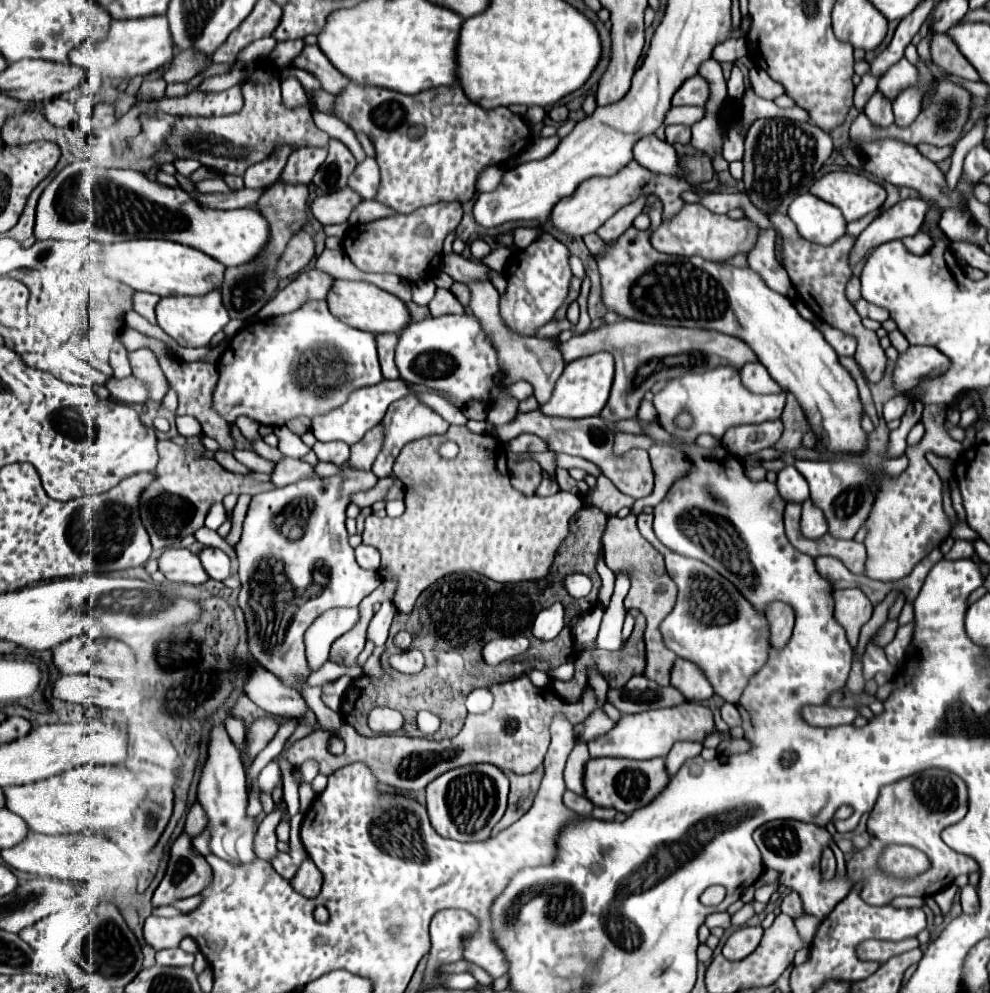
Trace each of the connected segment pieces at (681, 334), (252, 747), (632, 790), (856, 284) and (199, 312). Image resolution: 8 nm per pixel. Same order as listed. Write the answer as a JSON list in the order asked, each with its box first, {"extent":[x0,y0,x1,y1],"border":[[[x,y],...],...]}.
[{"extent":[559,319,759,421],"border":[[[619,319],[599,329],[589,329],[581,335],[573,335],[569,341],[559,343],[559,351],[563,353],[565,363],[571,363],[573,359],[587,357],[599,351],[613,353],[617,365],[615,381],[613,381],[611,397],[605,409],[601,411],[601,417],[607,421],[635,419],[639,401],[661,379],[675,379],[685,373],[699,373],[699,371],[715,369],[719,365],[731,365],[735,369],[741,369],[749,361],[759,361],[753,349],[745,341],[739,341],[737,337],[719,331],[647,325],[627,319]]]},{"extent":[243,715,281,765],"border":[[[271,715],[259,717],[257,721],[253,721],[253,725],[249,727],[249,731],[245,735],[245,755],[243,755],[245,765],[251,765],[253,759],[257,757],[257,753],[269,745],[269,741],[275,737],[279,725],[281,723]]]},{"extent":[583,757,669,813],"border":[[[599,757],[589,759],[585,763],[583,773],[583,787],[585,797],[597,807],[611,807],[621,813],[633,813],[639,807],[649,805],[669,783],[669,775],[665,771],[663,759],[651,761],[631,761],[631,759],[613,759],[613,757]]]},{"extent":[846,275,861,302],"border":[[[853,275],[846,286],[846,296],[850,302],[858,301],[861,298],[861,284],[859,277]]]},{"extent":[155,293,229,347],"border":[[[205,293],[203,297],[163,297],[155,307],[157,325],[175,339],[181,347],[207,347],[211,337],[229,323],[229,313],[223,309],[221,293]]]}]

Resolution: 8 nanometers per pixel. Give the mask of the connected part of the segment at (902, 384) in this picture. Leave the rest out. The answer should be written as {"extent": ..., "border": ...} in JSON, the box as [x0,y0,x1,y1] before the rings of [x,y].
{"extent":[893,347,951,393],"border":[[[909,347],[897,359],[893,381],[901,393],[907,393],[929,375],[939,377],[949,367],[951,367],[951,359],[943,357],[943,353],[939,353],[939,349],[935,347]]]}

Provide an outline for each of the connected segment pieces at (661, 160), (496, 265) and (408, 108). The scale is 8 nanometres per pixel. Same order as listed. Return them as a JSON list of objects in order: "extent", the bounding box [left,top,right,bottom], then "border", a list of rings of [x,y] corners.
[{"extent":[635,137,683,177],"border":[[[643,137],[643,141],[637,141],[635,159],[649,171],[671,175],[671,177],[683,175],[675,149],[667,141],[661,141],[657,137]]]},{"extent":[481,247,511,273],"border":[[[497,247],[497,249],[493,249],[489,255],[485,255],[485,257],[481,259],[481,263],[485,263],[489,269],[493,269],[493,271],[497,271],[497,273],[503,273],[503,271],[507,269],[509,255],[511,255],[509,249]]]},{"extent":[333,83,531,213],"border":[[[351,83],[343,93],[335,95],[333,105],[335,117],[347,123],[351,129],[361,129],[377,151],[377,163],[381,167],[381,187],[377,201],[393,207],[397,213],[413,213],[419,207],[439,203],[439,201],[459,201],[467,203],[475,195],[477,177],[483,169],[507,161],[525,149],[531,129],[529,125],[507,107],[483,109],[471,103],[459,85],[447,89],[425,89],[415,95],[401,95],[399,91],[357,85]]]}]

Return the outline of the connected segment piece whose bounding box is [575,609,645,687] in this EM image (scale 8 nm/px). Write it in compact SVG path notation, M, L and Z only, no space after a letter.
M629 611L635 617L635 629L619 651L583 651L575 661L575 677L581 685L587 685L587 665L595 665L607 679L609 687L625 685L633 675L641 675L645 669L645 617L637 611Z

